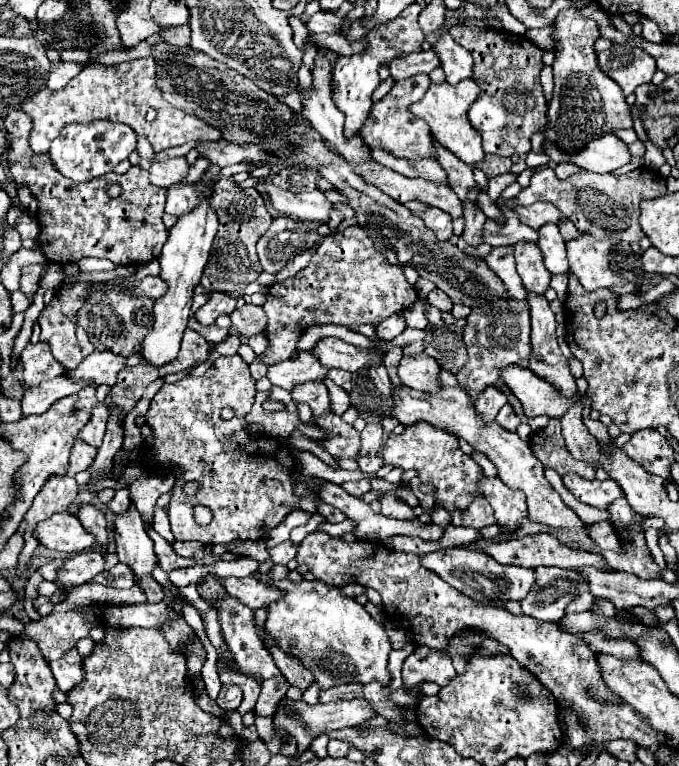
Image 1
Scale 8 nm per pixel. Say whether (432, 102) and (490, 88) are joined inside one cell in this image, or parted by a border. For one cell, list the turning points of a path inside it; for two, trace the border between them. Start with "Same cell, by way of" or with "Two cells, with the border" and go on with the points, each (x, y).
Two cells, with the border (472, 78), (480, 87), (480, 93), (469, 109), (468, 118), (473, 129), (477, 130), (481, 136), (483, 151), (486, 154)

